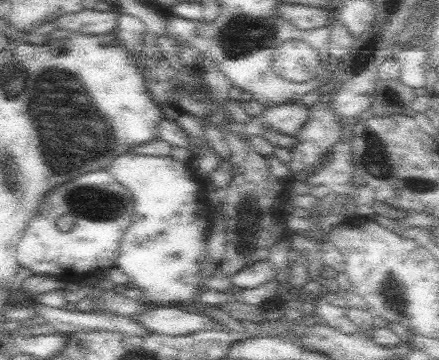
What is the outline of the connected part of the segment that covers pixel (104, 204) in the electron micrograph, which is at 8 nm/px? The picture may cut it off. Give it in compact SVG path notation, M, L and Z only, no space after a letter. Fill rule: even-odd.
M106 170L91 171L51 189L39 205L39 212L27 224L27 231L17 244L17 262L22 267L27 267L33 275L54 276L61 282L77 282L86 277L93 276L99 270L113 269L118 261L119 246L125 230L133 218L134 202L131 193L121 186ZM63 215L73 215L77 221L73 223L70 231L62 231L57 225L57 219Z

